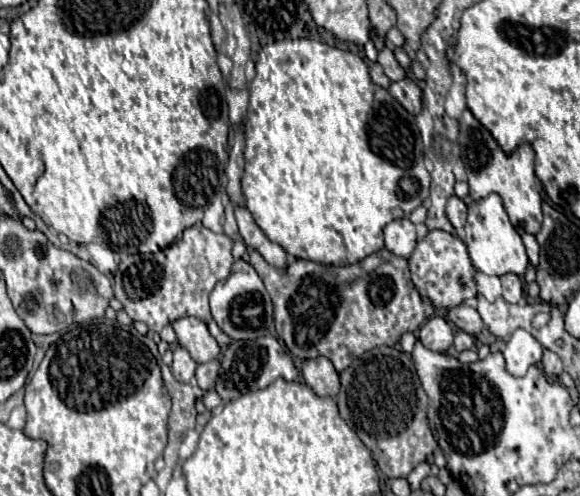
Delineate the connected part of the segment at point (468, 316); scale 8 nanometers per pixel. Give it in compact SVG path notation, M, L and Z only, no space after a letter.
M459 304L459 306L453 306L447 310L447 320L451 320L457 328L465 330L467 334L475 336L477 332L481 332L483 328L483 320L479 318L477 310L467 306L467 304Z

